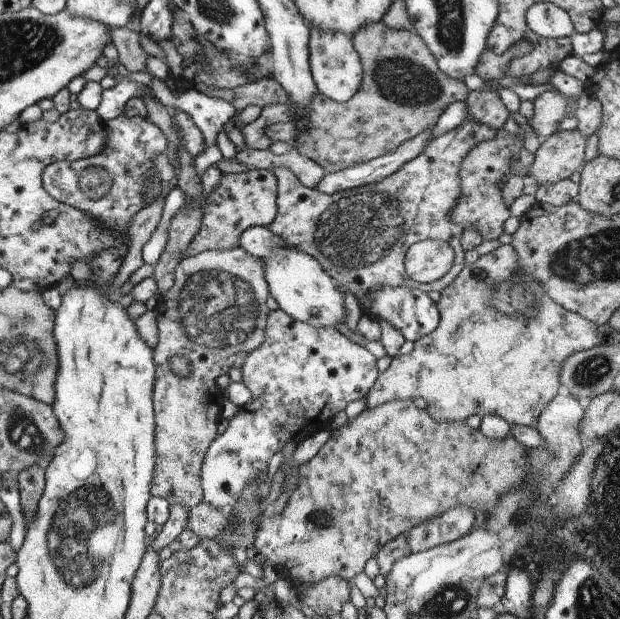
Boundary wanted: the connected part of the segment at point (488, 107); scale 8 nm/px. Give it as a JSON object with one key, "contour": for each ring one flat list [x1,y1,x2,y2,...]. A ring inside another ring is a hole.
{"contour":[[468,91,467,98,463,101,466,106,466,117,464,119,476,122,492,128,501,130,509,114,503,103,499,100,496,91]]}

